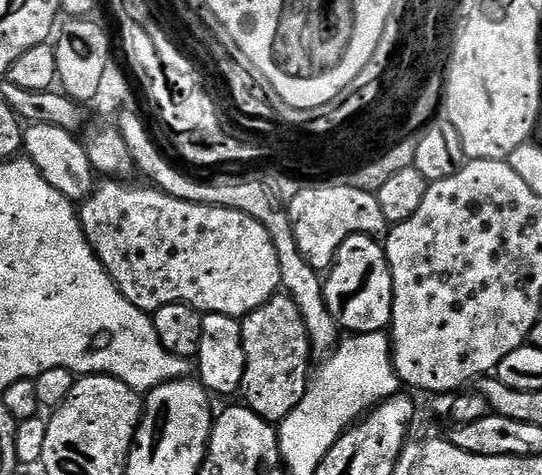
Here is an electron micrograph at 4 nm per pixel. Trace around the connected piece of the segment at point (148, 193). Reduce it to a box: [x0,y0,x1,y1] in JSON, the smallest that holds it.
[78,180,282,320]

